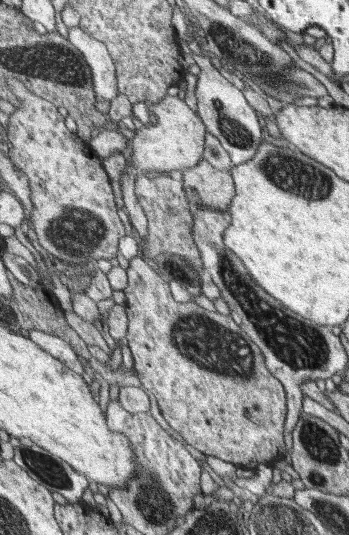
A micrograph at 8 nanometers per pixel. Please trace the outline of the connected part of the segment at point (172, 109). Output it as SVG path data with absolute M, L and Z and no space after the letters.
M169 95L152 104L152 112L155 116L154 123L144 125L133 137L133 153L130 167L124 175L124 197L126 211L130 215L133 227L144 241L149 235L149 217L143 204L139 202L138 178L140 174L158 175L170 171L185 171L196 167L204 160L206 153L206 135L208 135L207 123L202 116L190 106L186 99Z

